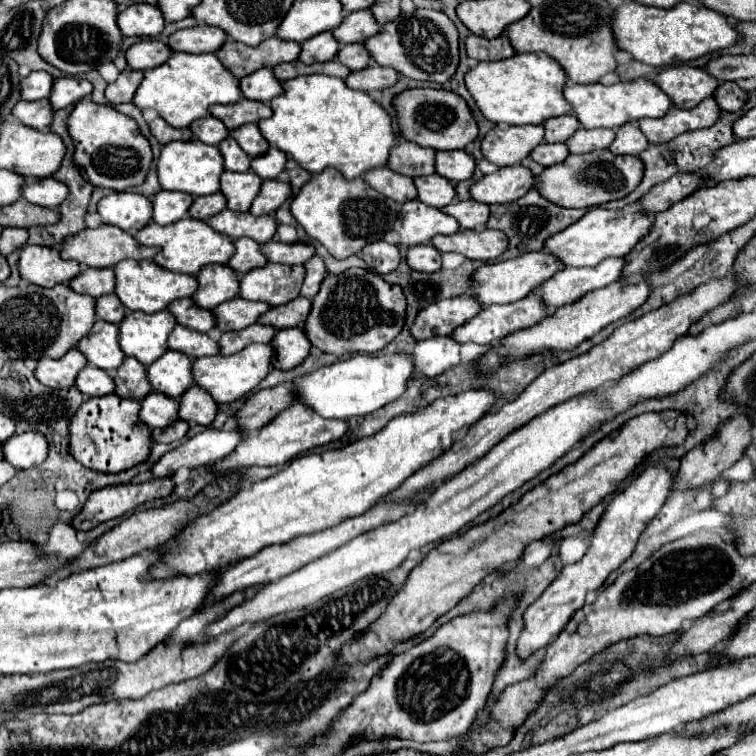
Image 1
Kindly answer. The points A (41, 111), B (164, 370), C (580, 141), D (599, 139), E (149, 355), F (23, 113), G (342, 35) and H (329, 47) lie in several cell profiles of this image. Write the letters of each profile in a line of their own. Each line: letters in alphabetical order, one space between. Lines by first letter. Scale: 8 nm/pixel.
A F
B
C D
E
G
H

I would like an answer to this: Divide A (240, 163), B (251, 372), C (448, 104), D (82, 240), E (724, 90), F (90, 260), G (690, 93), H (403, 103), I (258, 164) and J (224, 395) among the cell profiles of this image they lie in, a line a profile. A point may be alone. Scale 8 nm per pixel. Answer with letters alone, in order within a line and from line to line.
A
B J
C H
D F
E
G
I

